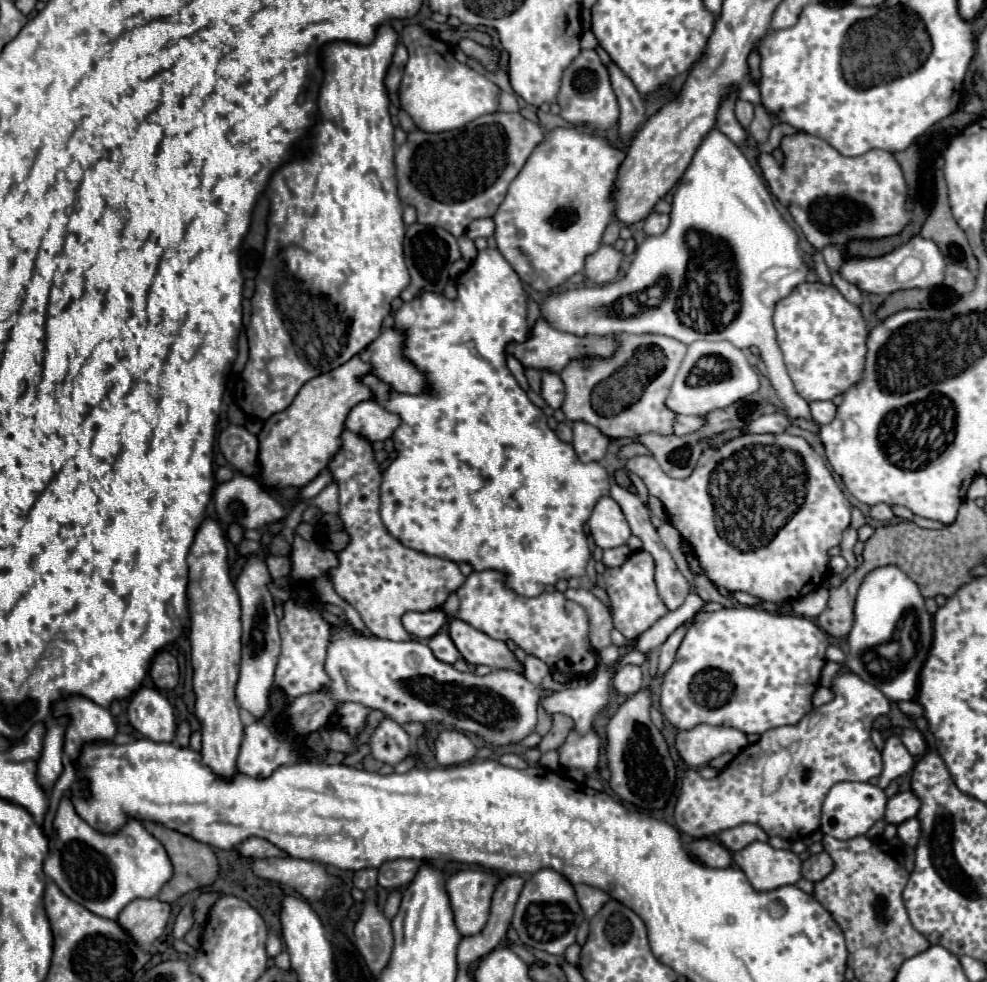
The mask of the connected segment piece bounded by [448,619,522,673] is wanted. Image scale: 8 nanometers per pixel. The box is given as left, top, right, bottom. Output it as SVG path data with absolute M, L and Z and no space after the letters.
M448 619L448 635L452 637L460 655L472 665L488 665L490 669L512 669L522 673L514 653L504 641L496 641L486 633L474 629L466 621Z

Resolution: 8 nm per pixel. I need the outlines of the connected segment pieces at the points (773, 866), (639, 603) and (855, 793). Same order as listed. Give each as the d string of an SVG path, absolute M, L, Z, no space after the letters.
M762 841L736 851L734 863L746 873L756 891L774 891L802 879L802 861L794 851L774 849Z
M645 551L632 553L628 561L622 567L606 569L604 571L604 583L606 593L612 603L612 615L614 615L614 627L626 637L636 639L646 629L650 629L660 617L666 615L666 605L658 597L658 591L654 580L655 564L651 555Z
M836 783L824 799L820 831L824 835L836 837L836 839L852 839L852 837L864 835L878 819L884 817L886 801L888 801L888 797L876 785L870 785L870 783Z

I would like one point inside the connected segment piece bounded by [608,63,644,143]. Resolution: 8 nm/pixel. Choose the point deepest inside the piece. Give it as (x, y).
(631, 105)

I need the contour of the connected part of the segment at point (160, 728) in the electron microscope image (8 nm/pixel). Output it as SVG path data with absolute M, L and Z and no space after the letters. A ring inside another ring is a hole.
M140 687L126 709L130 725L152 741L170 743L176 731L176 717L170 701L154 687Z

